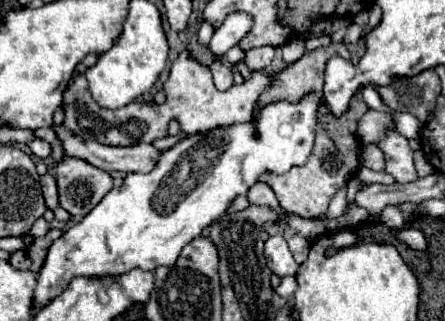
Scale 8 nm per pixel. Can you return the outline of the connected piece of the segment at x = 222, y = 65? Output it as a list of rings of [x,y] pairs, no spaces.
[[[222,58],[214,60],[214,64],[210,66],[210,72],[214,76],[214,86],[218,90],[228,90],[232,86],[232,68]]]

